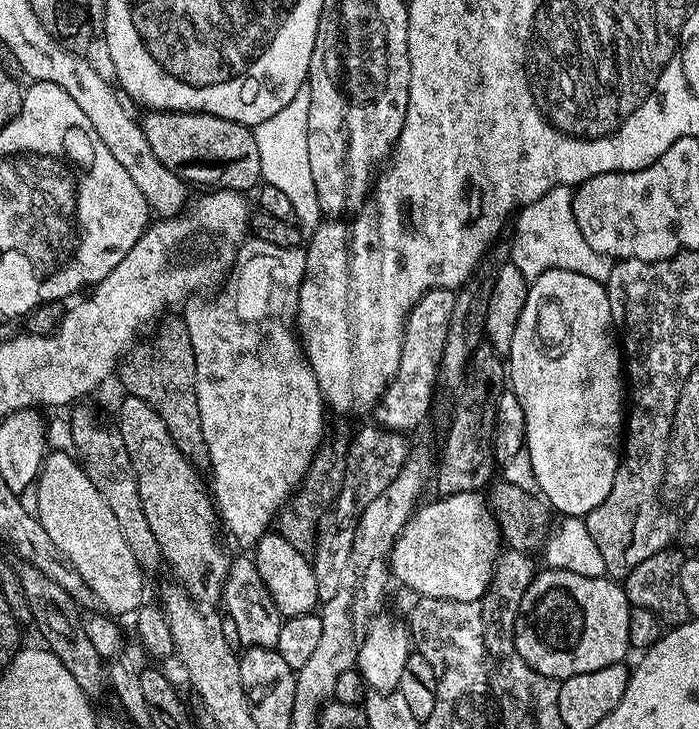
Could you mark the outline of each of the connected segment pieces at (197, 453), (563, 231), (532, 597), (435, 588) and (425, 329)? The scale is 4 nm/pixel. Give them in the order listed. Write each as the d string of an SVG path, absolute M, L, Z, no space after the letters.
M183 319L167 320L155 329L157 332L153 334L152 340L145 344L137 343L121 359L118 377L127 395L142 398L142 402L146 402L146 406L150 406L154 414L162 418L174 446L191 462L192 467L204 470L209 467L208 447L206 438L202 438L202 414L198 414L194 350Z
M568 186L551 188L538 202L519 209L516 220L516 233L510 237L512 254L510 263L518 266L528 281L533 281L546 270L570 270L586 274L601 282L607 281L613 261L607 256L598 254L582 238L578 222L572 209L573 189Z
M545 567L543 570L537 571L536 575L532 577L530 586L522 598L522 606L516 615L516 649L535 672L543 676L549 676L550 679L557 682L562 682L574 674L590 674L594 670L602 670L611 664L621 663L625 659L623 656L630 652L630 614L632 609L633 607L629 604L628 595L625 594L623 587L607 575L583 576L582 574L574 574L570 570Z
M467 492L453 496L440 496L433 504L417 507L408 519L408 525L402 530L392 546L390 572L409 588L417 597L429 596L458 602L474 602L488 589L492 581L492 572L496 569L496 560L502 551L500 528L492 517L487 499L480 492Z
M431 288L414 306L404 326L402 358L398 358L398 370L384 391L384 397L374 409L375 423L379 427L401 434L412 431L423 422L432 408L432 394L438 389L440 363L444 357L446 334L450 330L450 316L454 314L456 294L450 288Z

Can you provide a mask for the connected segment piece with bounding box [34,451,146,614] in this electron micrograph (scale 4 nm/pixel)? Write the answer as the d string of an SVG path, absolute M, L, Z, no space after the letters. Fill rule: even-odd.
M49 451L45 455L44 465L40 468L40 475L36 478L35 492L34 515L40 521L42 530L50 534L50 542L54 542L54 546L70 567L78 574L82 574L82 582L86 582L86 586L94 590L97 605L108 614L135 613L146 600L144 597L145 573L138 566L134 554L130 554L130 546L126 546L126 538L122 538L118 518L114 518L110 506L106 506L106 498L98 494L98 486L94 486L94 482L90 482L90 478L84 473L84 465L75 455L67 456L64 452Z

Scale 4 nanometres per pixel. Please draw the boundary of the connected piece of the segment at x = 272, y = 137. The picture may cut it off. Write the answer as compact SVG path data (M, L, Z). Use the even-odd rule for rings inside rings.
M307 94L296 96L266 122L255 125L258 142L258 158L262 158L260 175L264 184L278 186L290 201L294 210L294 221L305 237L313 236L317 226L322 223L322 213L318 194L314 190L314 178L310 175L310 146L308 145L308 107Z

